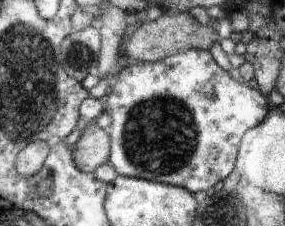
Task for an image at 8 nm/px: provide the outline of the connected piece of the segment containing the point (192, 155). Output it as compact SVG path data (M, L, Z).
M193 49L182 53L175 53L170 57L164 58L162 61L147 61L144 63L139 61L134 66L117 69L113 73L111 87L103 102L104 108L111 115L112 120L111 126L107 128L111 138L109 159L116 173L118 175L127 175L128 177L137 177L183 187L193 194L195 192L203 192L203 190L209 192L209 188L213 188L217 182L225 180L233 172L233 168L237 168L235 166L235 158L237 158L237 148L241 148L239 140L242 140L243 136L249 130L255 128L257 125L261 125L266 120L265 114L267 114L267 98L263 96L263 93L259 89L253 90L253 88L249 88L245 83L239 84L239 82L235 82L224 69L221 70L219 68L219 65L211 58L209 51L196 51Z

